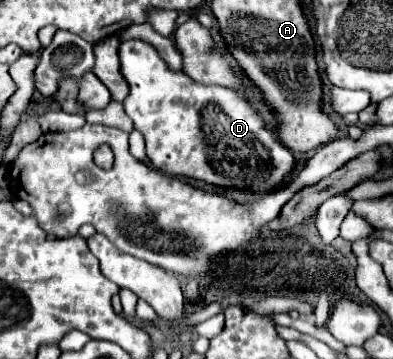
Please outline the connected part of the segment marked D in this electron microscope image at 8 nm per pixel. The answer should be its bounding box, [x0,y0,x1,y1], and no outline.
[120,39,294,189]

